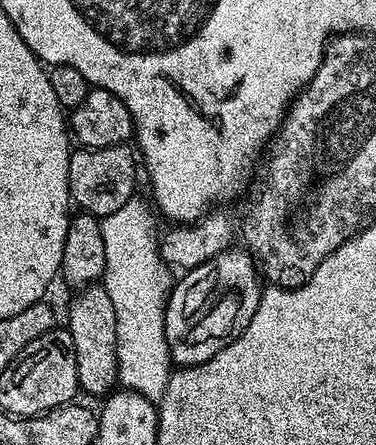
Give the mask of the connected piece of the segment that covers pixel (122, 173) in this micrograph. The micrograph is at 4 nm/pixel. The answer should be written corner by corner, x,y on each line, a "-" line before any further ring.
125,143
101,149
76,147
68,154
68,195
77,210
92,213
96,217
114,215
118,207
133,200
138,173
138,153
131,144

